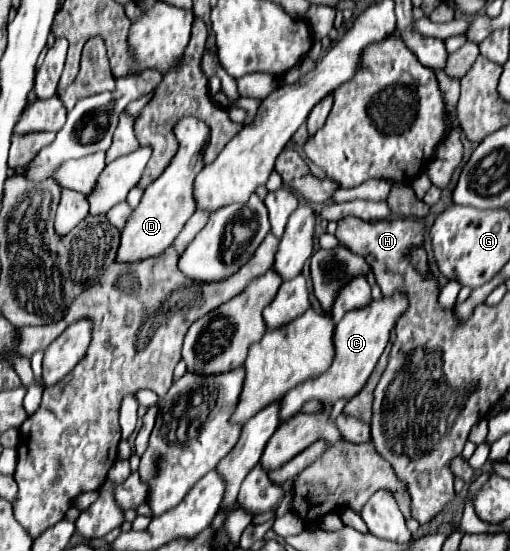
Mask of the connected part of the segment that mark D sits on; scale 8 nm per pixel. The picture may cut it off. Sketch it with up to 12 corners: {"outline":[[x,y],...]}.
{"outline":[[176,125],[180,149],[122,229],[116,263],[170,247],[196,211],[208,125]]}

